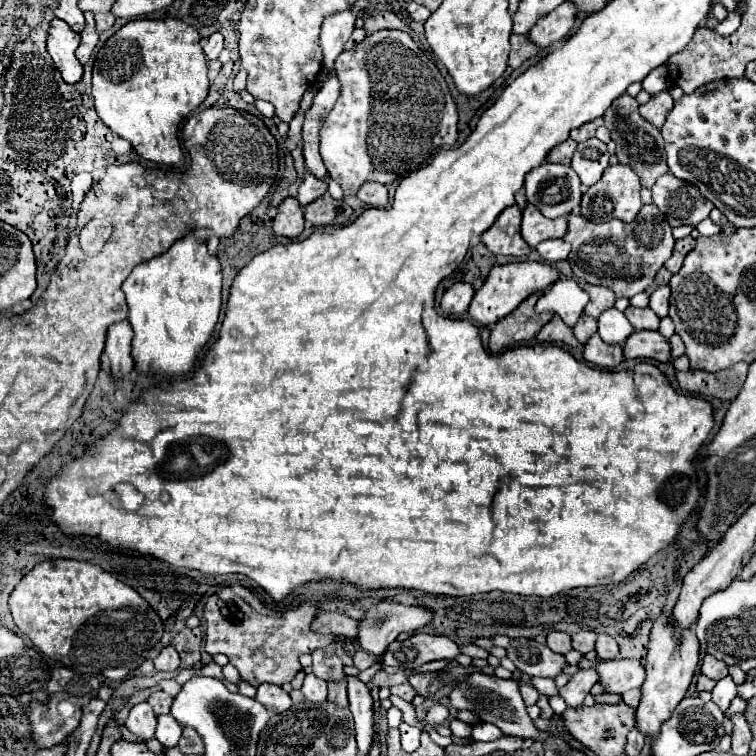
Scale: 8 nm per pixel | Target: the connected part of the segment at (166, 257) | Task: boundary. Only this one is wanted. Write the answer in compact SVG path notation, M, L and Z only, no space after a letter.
M194 237L178 239L164 255L138 265L128 275L122 289L128 301L130 323L122 321L108 327L104 353L110 359L112 377L126 377L134 365L142 375L152 373L168 379L192 373L198 361L198 353L204 351L214 333L222 307L222 267L218 259L206 251L206 243Z

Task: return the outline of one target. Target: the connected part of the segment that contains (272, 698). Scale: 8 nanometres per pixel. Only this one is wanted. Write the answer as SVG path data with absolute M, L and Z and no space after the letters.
M264 683L258 687L256 701L260 701L266 709L270 709L270 713L284 713L292 705L290 695L284 693L282 687L270 685L270 683Z

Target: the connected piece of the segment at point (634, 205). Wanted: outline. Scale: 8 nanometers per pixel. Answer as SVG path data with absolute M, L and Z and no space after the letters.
M610 165L602 179L588 187L588 191L582 195L582 215L592 221L592 223L608 223L612 219L620 219L624 223L632 223L638 215L638 211L642 209L642 201L640 201L640 179L636 177L636 173L628 167L628 165Z

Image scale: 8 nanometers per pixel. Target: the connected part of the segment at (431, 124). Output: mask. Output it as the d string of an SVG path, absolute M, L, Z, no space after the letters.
M384 29L384 31L376 31L376 33L368 35L368 37L366 37L362 43L358 43L354 49L340 53L340 57L336 59L336 77L338 77L340 83L342 83L342 91L340 91L340 97L338 97L334 109L330 111L330 115L328 115L326 123L324 123L324 127L320 129L320 153L322 153L324 165L326 165L326 169L328 169L328 175L342 185L344 195L356 195L356 191L360 189L360 185L362 185L364 181L378 181L378 183L390 185L390 183L394 183L394 181L404 179L404 177L410 175L412 171L416 171L416 169L424 163L424 159L426 159L426 155L424 155L424 141L428 141L428 145L430 145L430 139L432 139L432 153L434 153L436 149L440 149L440 147L450 147L450 145L456 143L456 139L458 139L458 129L456 129L456 125L458 125L456 103L454 103L454 99L452 99L452 95L450 95L450 91L448 91L448 85L446 85L444 77L442 77L440 71L436 69L436 65L424 55L424 51L412 41L412 37L410 37L408 33L396 31L396 29L392 29L392 31Z

